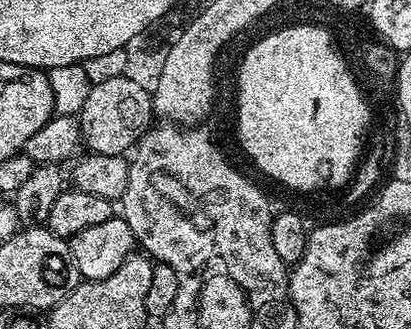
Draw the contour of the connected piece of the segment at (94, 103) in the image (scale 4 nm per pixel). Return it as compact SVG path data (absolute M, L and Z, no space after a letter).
M126 78L108 79L91 85L84 106L76 115L82 129L85 149L104 156L125 155L133 151L143 134L150 129L155 117L152 94L140 88L135 81Z

